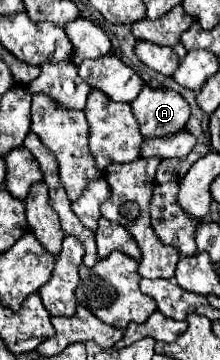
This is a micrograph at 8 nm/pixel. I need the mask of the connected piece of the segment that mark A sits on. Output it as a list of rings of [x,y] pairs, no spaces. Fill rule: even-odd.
[[[143,86],[139,96],[131,102],[133,114],[145,138],[163,138],[177,134],[189,120],[189,104],[173,90]]]

